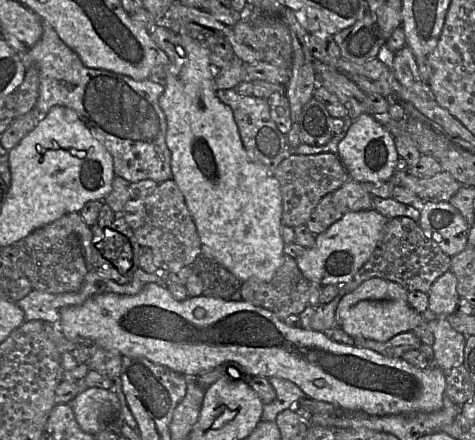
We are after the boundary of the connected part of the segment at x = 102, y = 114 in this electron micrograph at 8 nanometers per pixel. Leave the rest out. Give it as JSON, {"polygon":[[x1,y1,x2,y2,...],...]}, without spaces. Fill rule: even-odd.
{"polygon":[[42,21,42,28,39,41,28,52,21,54,25,69,36,66,39,71,39,96,35,108,43,114,47,114,54,106,72,109,93,137,111,154,115,175,129,183,151,179,159,184,172,179,171,153,166,145,166,118,158,103,164,85,150,79,135,80,111,71,86,67,47,21]]}

